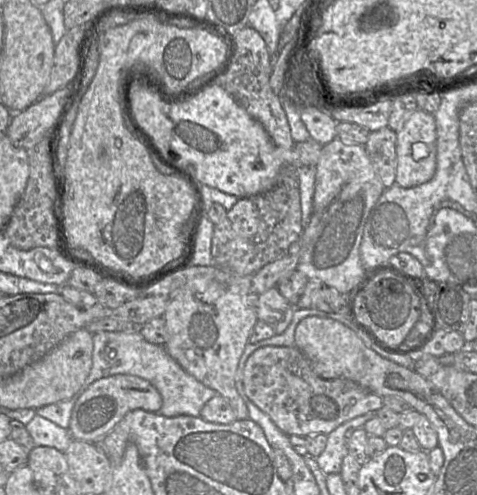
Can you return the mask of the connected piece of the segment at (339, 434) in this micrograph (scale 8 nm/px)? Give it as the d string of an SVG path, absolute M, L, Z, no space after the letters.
M368 412L362 416L349 420L327 435L327 444L324 451L316 457L319 468L327 475L339 474L343 458L348 454L348 432L363 425L376 417L376 412Z

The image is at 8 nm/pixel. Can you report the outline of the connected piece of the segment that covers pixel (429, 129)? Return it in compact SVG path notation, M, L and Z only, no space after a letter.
M418 109L397 133L395 184L408 188L431 180L437 165L437 136L434 115Z

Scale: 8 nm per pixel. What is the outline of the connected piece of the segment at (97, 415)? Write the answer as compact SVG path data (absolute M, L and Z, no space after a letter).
M116 374L104 377L89 385L76 401L69 430L74 439L96 442L110 433L130 411L142 409L158 413L162 405L162 395L145 378L131 374Z

